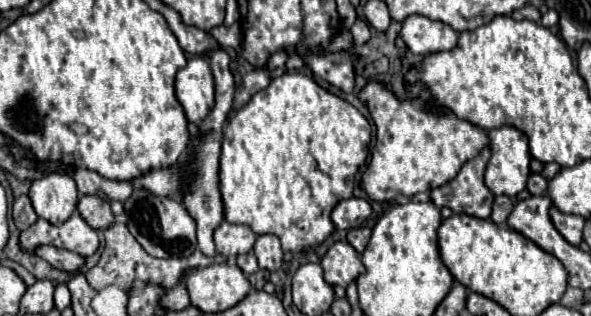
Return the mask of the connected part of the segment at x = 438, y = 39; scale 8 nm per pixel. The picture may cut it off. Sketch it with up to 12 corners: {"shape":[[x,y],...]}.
{"shape":[[425,16],[405,18],[399,36],[413,54],[453,50],[459,34]]}

